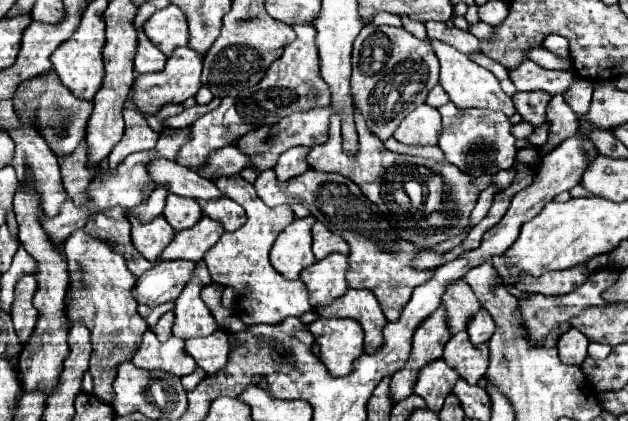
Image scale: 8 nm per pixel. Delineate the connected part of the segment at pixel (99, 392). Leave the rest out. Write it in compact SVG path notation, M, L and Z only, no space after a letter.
M73 231L61 249L69 265L69 303L67 317L69 321L87 321L91 329L91 375L95 381L95 395L103 403L111 403L111 381L115 379L117 365L131 359L131 353L139 347L141 335L149 329L143 317L137 313L137 303L131 295L131 289L137 277L127 269L127 261L117 253L107 241L91 237L87 231Z

